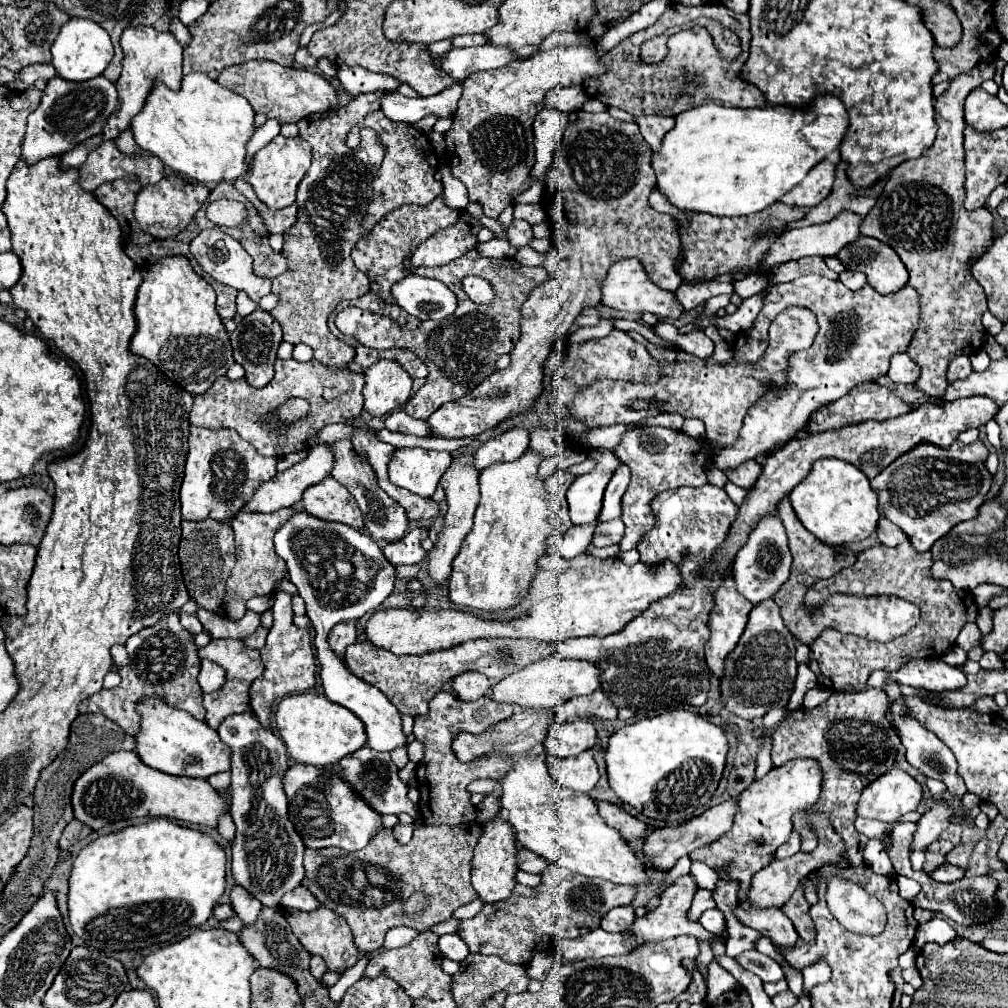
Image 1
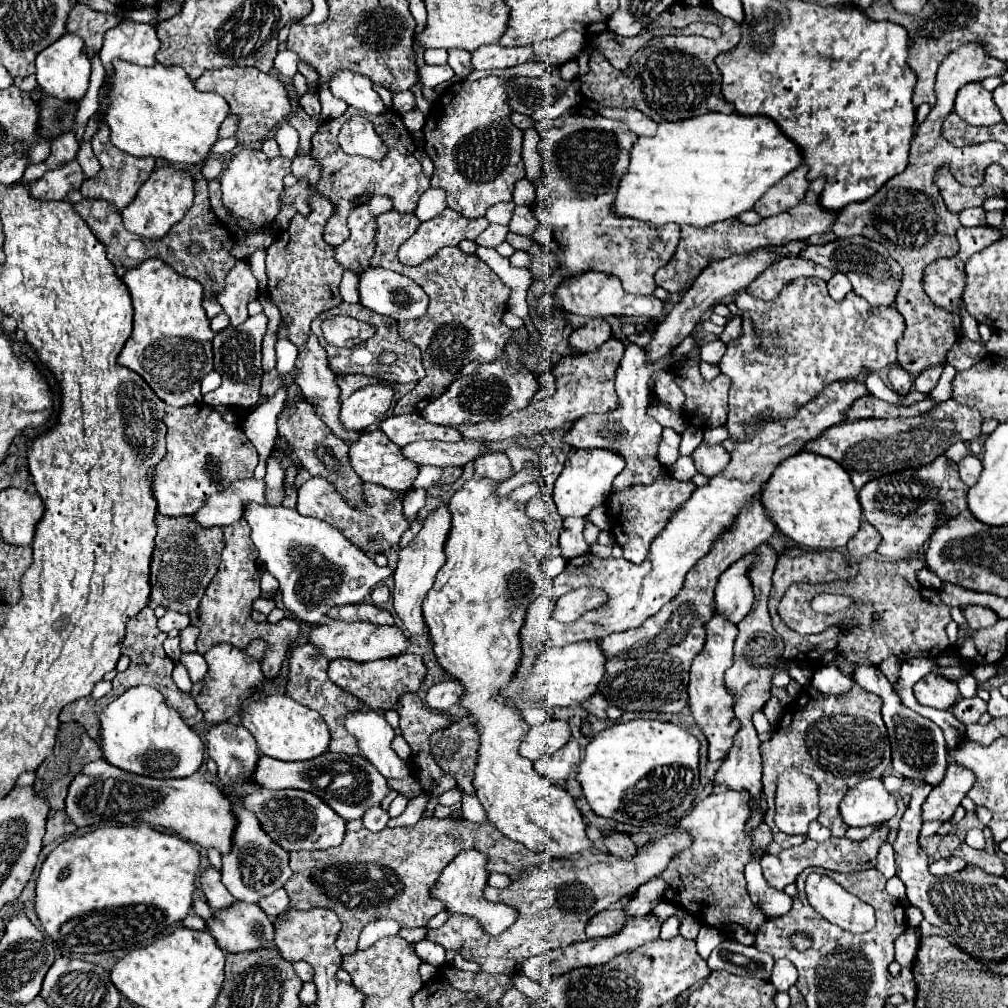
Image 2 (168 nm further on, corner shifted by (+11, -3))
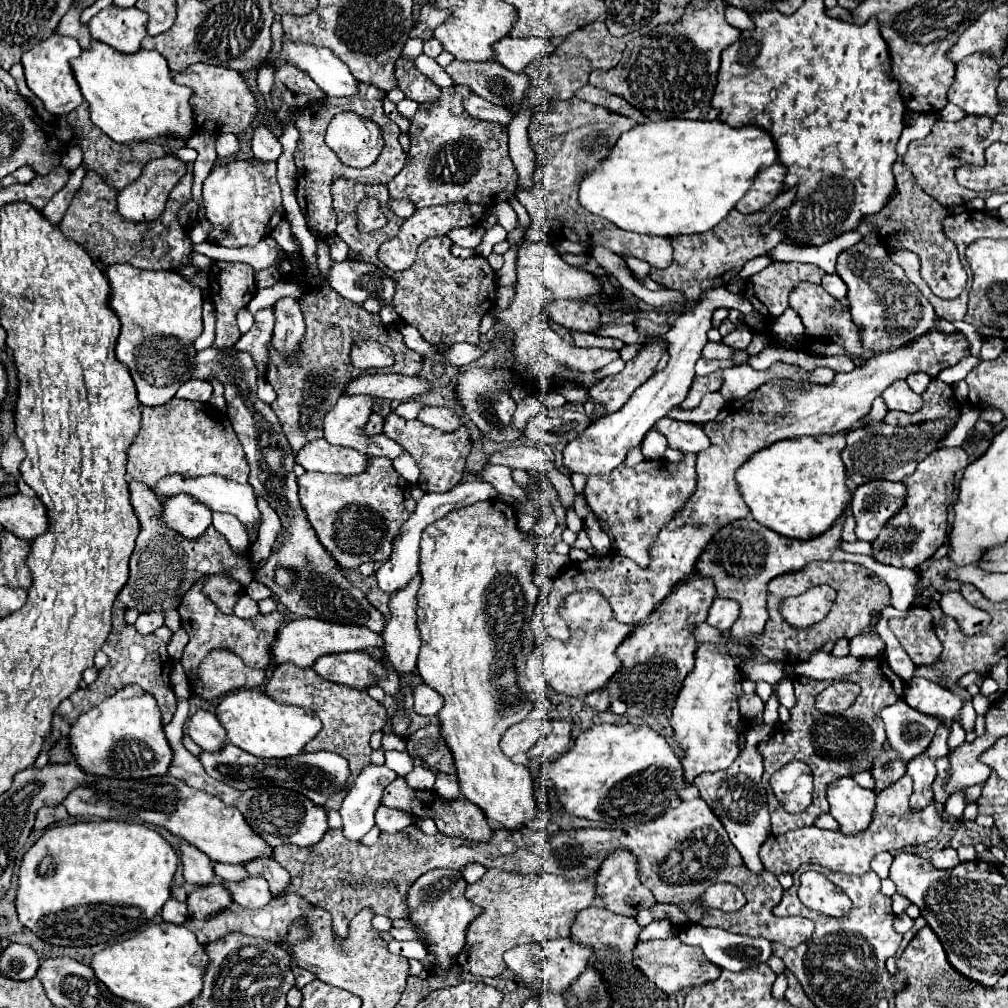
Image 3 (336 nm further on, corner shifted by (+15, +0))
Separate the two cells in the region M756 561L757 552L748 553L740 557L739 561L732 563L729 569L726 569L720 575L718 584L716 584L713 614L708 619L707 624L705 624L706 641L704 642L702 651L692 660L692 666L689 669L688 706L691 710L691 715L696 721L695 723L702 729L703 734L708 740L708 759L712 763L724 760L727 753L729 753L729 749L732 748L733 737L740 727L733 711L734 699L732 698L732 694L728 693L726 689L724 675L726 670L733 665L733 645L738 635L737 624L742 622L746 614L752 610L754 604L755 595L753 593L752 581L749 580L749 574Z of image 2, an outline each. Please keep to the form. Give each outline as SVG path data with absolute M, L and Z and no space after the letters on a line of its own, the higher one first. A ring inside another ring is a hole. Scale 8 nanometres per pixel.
M757 552L740 557L720 575L716 584L714 609L733 624L740 624L752 610L755 595L749 574L756 561Z
M715 609L705 624L706 641L702 651L692 660L689 669L688 706L697 725L708 740L708 759L712 763L724 760L732 748L733 737L740 727L733 711L734 699L725 686L724 675L733 665L733 645L738 626Z

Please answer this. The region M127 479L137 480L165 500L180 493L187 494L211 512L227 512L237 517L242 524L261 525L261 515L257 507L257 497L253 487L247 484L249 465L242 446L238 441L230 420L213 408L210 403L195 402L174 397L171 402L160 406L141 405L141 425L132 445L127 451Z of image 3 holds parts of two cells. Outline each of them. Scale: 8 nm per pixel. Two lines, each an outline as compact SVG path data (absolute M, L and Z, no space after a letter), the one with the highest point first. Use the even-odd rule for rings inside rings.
M174 397L160 406L141 405L141 425L127 451L127 479L137 480L147 487L167 474L203 477L220 474L236 482L247 483L249 465L230 420L210 403Z
M167 474L165 478L160 478L159 482L154 483L149 489L153 495L165 500L167 497L176 496L180 493L187 494L200 504L208 507L211 512L227 512L237 517L242 524L250 527L251 525L261 525L261 515L257 507L257 497L253 487L247 483L236 482L225 478L220 474L206 474L203 477L184 477L183 474Z

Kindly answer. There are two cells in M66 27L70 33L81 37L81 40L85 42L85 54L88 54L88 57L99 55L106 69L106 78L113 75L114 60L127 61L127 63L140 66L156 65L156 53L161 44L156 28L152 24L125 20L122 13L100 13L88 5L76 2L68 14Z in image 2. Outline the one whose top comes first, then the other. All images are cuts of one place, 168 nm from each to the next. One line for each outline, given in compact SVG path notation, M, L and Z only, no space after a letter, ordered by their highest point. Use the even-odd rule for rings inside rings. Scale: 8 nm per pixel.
M76 2L68 14L66 27L70 33L81 37L85 42L85 54L94 57L99 55L102 49L106 31L113 29L124 20L122 13L100 13L88 5Z
M121 21L106 31L99 53L106 78L113 75L114 60L127 61L140 66L156 65L156 53L161 47L156 28L152 24Z

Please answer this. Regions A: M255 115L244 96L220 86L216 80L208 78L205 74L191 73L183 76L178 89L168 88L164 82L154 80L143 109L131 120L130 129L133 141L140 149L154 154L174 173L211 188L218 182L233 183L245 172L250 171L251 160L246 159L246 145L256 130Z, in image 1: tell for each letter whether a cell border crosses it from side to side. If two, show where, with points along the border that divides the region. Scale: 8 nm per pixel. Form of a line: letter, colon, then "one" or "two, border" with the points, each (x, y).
A: one

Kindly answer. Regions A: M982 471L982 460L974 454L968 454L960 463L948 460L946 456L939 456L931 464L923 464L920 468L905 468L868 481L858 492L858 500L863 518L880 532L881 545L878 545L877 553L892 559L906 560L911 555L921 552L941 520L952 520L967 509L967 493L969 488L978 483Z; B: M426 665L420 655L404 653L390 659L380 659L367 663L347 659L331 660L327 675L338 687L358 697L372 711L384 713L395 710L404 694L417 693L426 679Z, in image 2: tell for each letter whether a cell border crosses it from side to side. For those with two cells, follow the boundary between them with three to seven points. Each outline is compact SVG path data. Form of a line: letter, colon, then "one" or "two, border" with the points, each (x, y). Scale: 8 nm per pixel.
A: two, border (957, 463), (959, 477), (968, 488)
B: one

